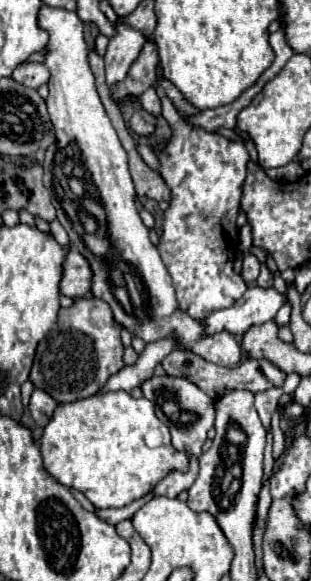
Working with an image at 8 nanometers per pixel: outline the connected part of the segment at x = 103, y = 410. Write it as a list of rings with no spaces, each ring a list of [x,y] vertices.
[[[126,391],[96,393],[74,403],[58,403],[54,415],[44,427],[42,439],[44,469],[62,485],[82,491],[96,509],[124,507],[146,495],[172,469],[188,467],[186,453],[180,453],[170,443],[168,427],[154,415],[154,405],[146,397],[132,397]]]

